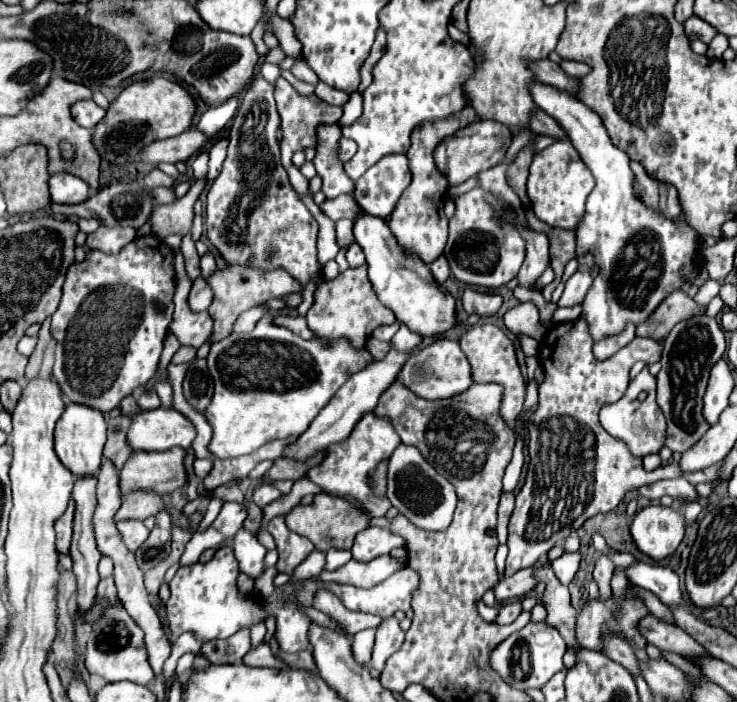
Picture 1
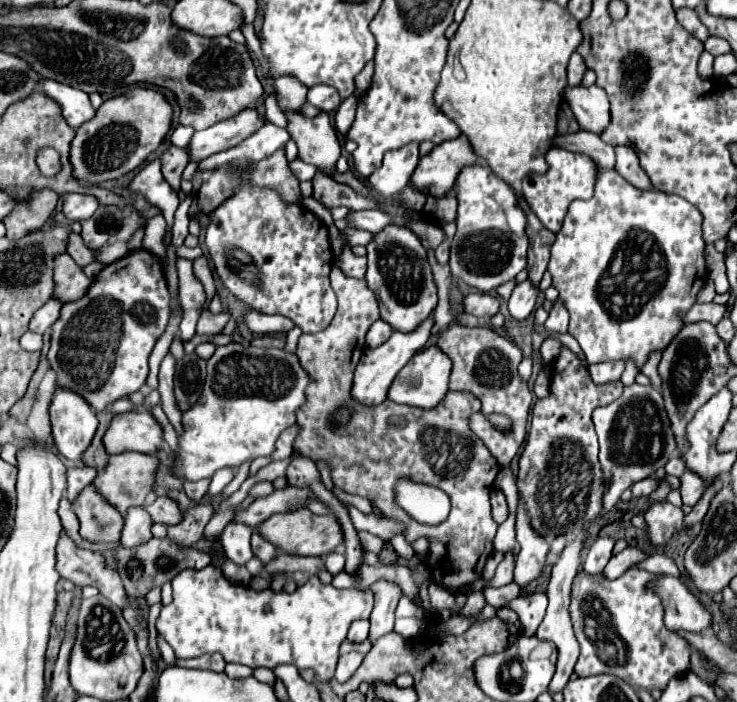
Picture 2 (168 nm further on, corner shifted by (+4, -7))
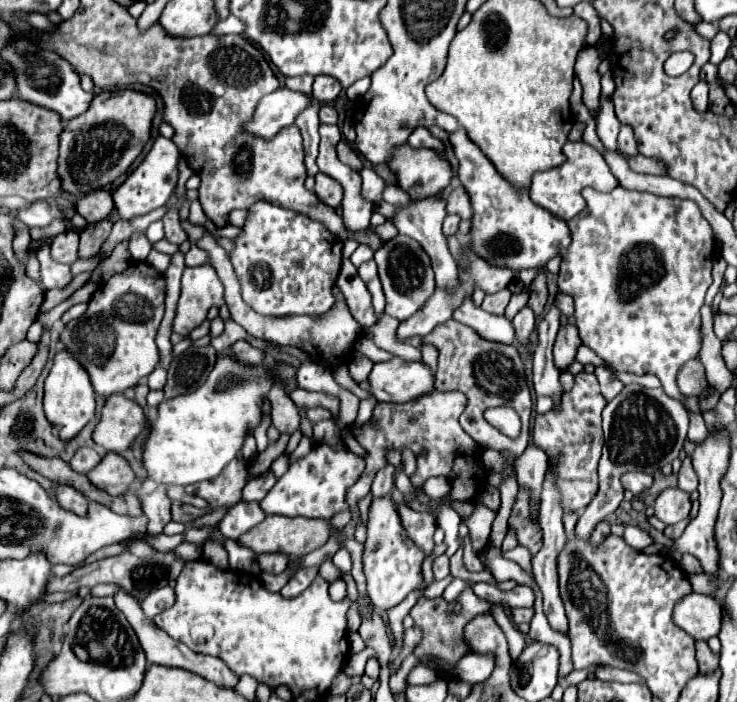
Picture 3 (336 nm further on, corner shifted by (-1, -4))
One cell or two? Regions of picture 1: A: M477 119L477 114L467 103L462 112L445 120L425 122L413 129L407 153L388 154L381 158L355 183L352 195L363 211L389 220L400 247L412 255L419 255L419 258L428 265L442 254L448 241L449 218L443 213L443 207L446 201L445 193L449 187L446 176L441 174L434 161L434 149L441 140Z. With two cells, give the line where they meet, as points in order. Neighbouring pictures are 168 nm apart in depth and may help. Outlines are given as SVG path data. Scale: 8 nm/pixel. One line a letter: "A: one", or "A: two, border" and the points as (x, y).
A: two, border (407, 153), (411, 179), (396, 201), (389, 219)

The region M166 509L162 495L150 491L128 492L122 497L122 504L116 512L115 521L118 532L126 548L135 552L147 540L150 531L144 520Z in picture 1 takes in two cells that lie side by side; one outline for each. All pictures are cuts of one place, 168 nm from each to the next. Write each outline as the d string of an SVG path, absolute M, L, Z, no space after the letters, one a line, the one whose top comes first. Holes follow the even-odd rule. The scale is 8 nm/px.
M150 491L128 492L122 497L122 504L116 512L115 521L125 519L145 520L166 509L162 495Z
M139 519L119 520L116 526L126 548L133 553L144 544L150 533L144 521Z

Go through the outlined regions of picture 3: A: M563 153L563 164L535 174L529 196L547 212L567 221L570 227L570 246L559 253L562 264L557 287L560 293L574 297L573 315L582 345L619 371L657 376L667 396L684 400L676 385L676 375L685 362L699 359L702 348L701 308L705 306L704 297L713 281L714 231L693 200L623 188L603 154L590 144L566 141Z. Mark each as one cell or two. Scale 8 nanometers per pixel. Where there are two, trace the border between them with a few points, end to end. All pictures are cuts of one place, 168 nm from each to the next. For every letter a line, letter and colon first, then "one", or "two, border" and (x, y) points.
A: two, border (618, 185), (606, 192), (586, 186), (581, 191), (584, 207), (567, 221)

